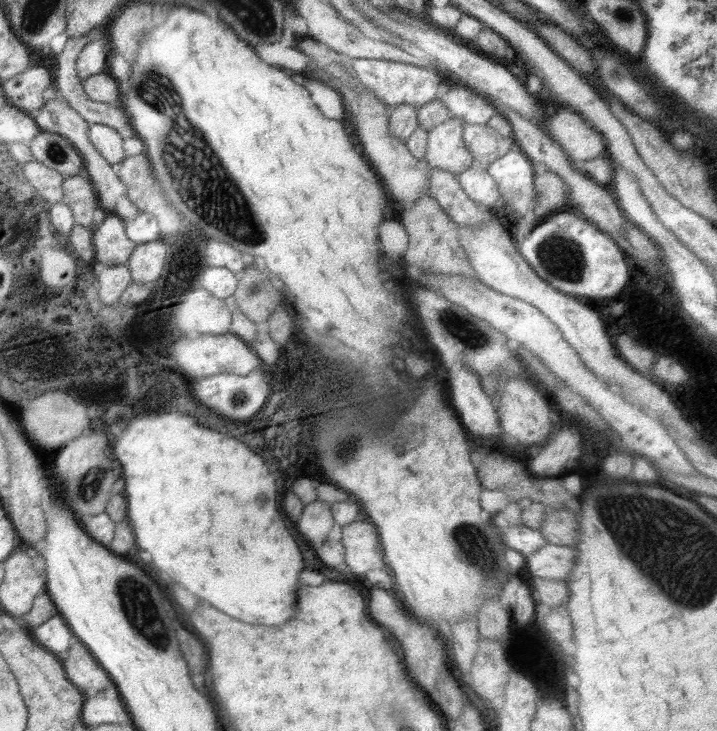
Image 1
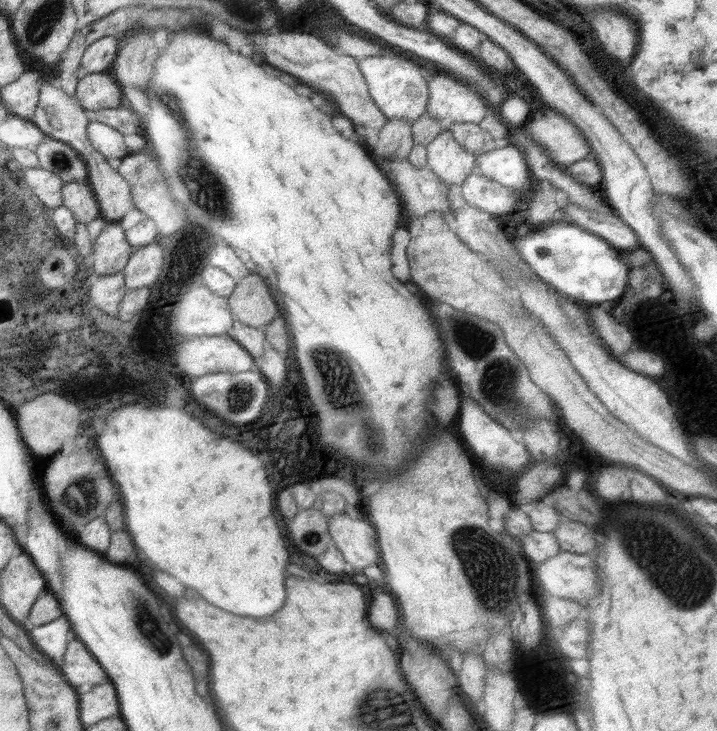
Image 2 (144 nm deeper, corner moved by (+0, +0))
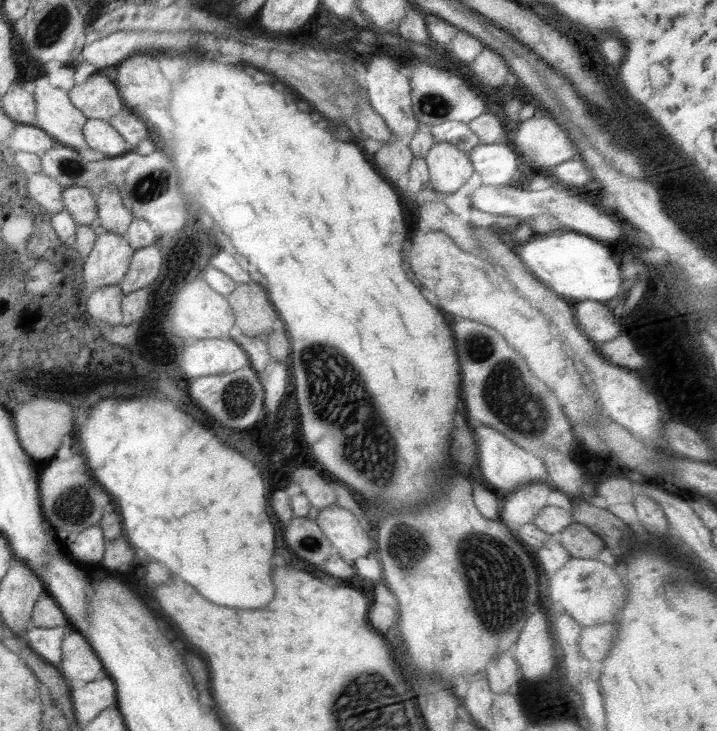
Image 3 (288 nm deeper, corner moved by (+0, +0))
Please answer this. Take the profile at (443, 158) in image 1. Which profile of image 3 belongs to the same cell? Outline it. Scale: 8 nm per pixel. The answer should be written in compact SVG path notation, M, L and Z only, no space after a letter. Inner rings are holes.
M435 142L425 156L429 168L429 188L439 194L457 192L471 176L473 162L469 154L453 148L451 142Z

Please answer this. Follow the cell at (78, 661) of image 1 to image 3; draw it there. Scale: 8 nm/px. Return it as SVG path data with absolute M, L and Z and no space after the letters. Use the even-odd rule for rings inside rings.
M69 630L69 634L63 638L61 652L63 652L63 660L59 666L59 674L67 682L81 680L89 684L107 678L101 660L97 658L97 654L93 654L87 640L77 630Z

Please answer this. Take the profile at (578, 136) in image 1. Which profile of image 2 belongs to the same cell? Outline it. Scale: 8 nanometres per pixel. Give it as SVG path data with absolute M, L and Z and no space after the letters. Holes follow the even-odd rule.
M563 114L529 122L525 134L529 134L529 138L537 142L543 152L551 154L551 160L561 168L591 158L593 154L587 138L583 138L577 126L573 126Z

